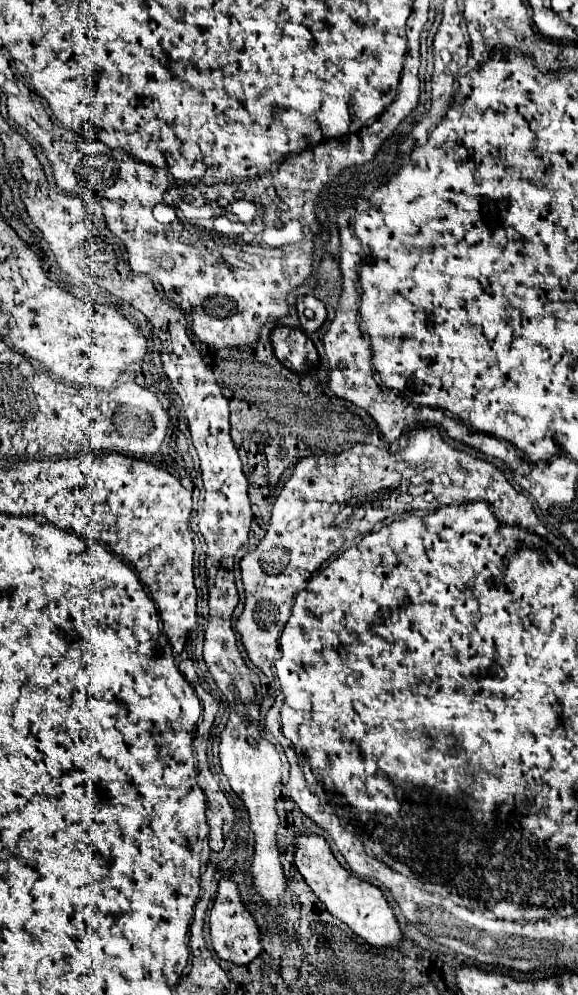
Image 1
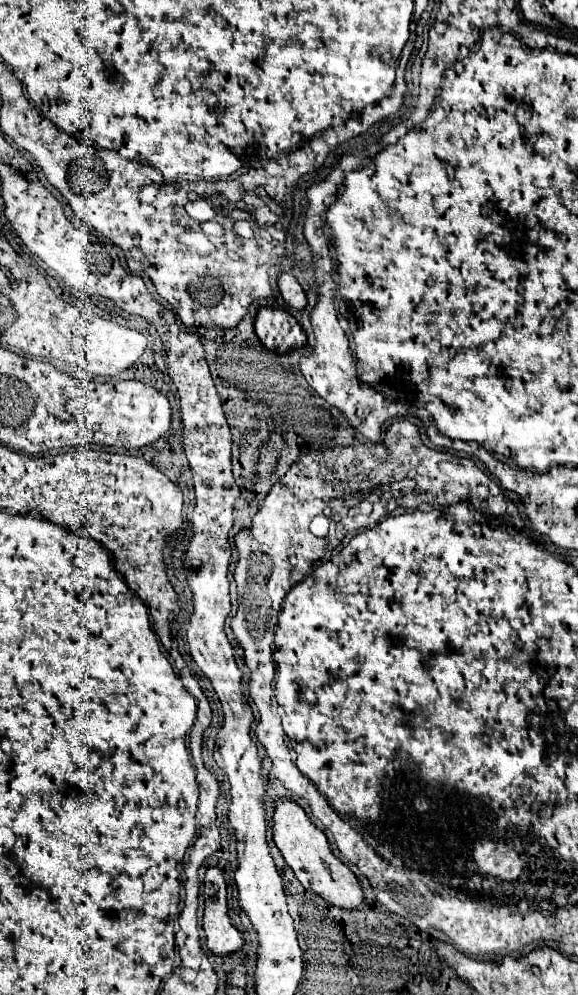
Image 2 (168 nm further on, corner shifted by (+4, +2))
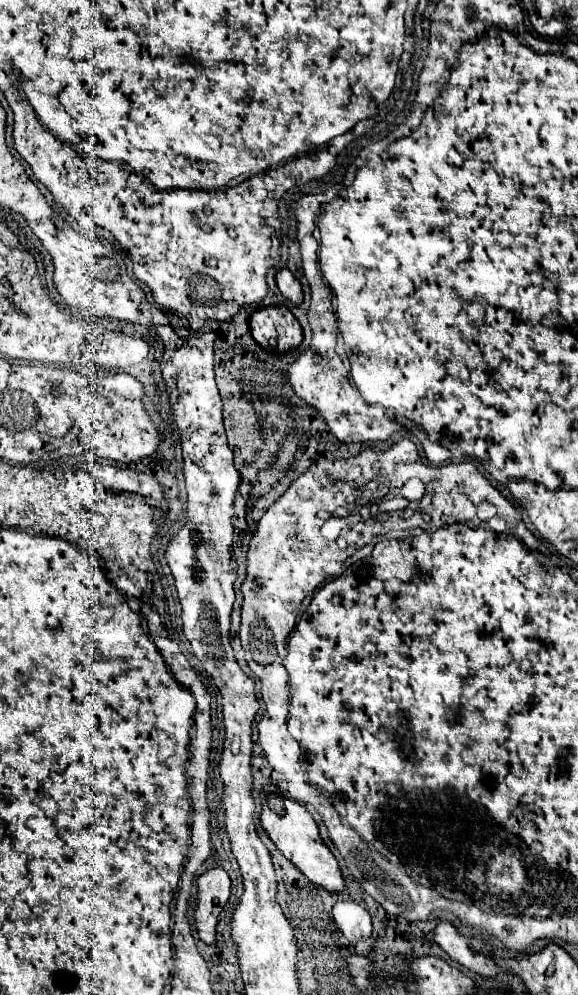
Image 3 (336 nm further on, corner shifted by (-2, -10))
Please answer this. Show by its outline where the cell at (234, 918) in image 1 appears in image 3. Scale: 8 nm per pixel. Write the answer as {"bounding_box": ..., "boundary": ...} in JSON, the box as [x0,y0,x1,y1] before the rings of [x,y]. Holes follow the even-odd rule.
{"bounding_box":[196,867,230,945],"boundary":[[[222,867],[208,869],[198,877],[198,893],[196,893],[196,929],[198,937],[212,945],[216,939],[216,923],[222,907],[230,897],[230,877]]]}

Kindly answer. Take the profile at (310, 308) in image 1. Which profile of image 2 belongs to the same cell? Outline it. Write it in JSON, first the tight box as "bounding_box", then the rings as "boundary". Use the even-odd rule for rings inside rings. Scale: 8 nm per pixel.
{"bounding_box":[278,273,308,311],"boundary":[[[282,273],[282,275],[278,277],[278,287],[280,287],[280,293],[282,293],[284,301],[288,303],[288,307],[292,307],[292,309],[296,309],[296,311],[302,311],[302,309],[308,305],[306,293],[304,293],[304,289],[300,287],[300,283],[294,279],[294,275]]]}

